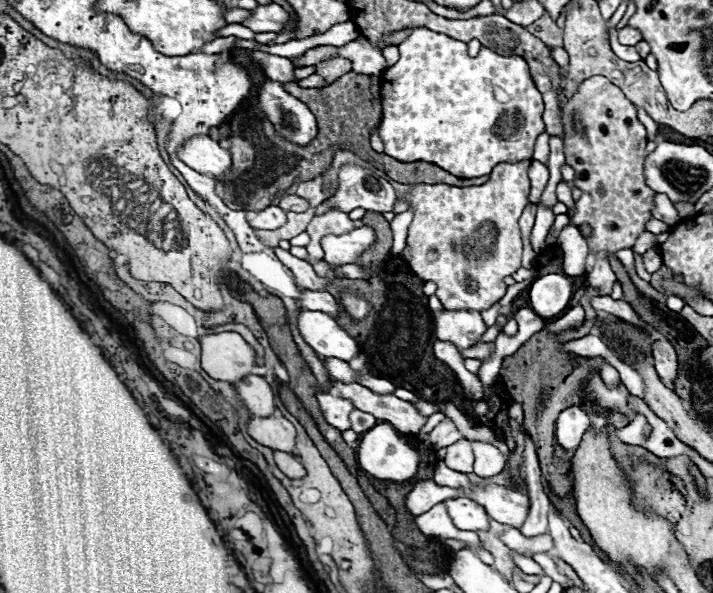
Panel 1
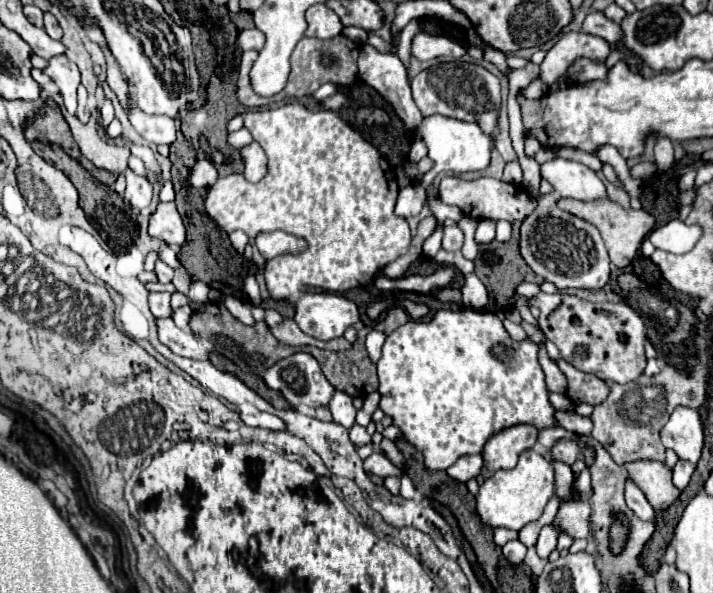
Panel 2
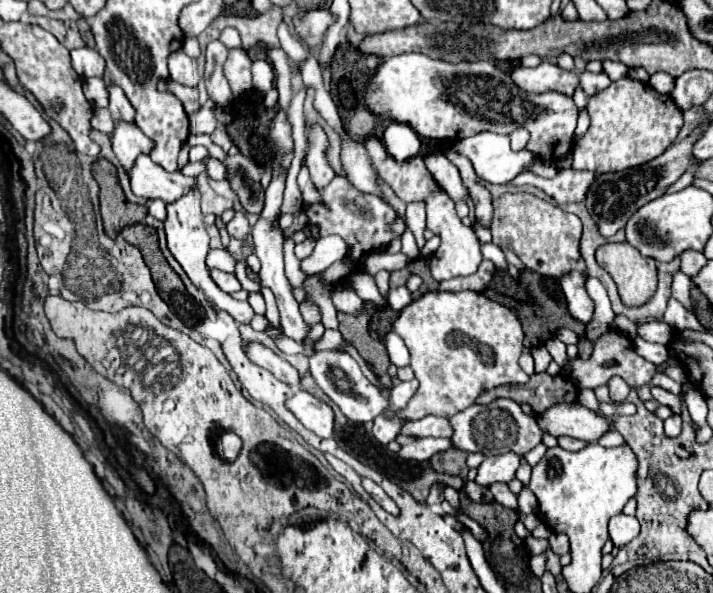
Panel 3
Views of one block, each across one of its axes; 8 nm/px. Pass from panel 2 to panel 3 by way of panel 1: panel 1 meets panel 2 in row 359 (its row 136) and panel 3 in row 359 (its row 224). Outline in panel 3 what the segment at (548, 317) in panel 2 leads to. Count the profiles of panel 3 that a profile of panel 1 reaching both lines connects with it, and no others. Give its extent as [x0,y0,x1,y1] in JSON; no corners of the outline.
[572,330,658,388]

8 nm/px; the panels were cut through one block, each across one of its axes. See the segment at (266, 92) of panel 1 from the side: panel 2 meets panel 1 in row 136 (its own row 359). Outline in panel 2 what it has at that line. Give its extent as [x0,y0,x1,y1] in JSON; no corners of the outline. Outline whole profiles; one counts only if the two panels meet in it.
[264,352,336,408]

